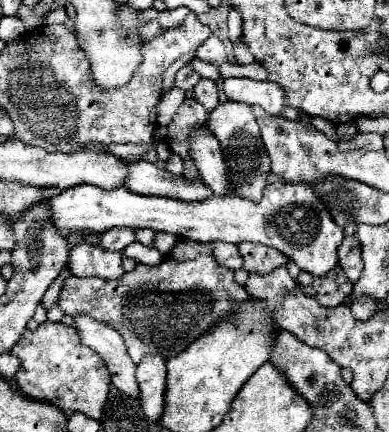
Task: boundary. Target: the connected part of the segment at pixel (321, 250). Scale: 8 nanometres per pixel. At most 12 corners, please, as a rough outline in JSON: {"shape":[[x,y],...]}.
{"shape":[[91,184],[49,200],[65,236],[115,226],[259,242],[313,276],[343,230],[309,184],[181,202]]}

